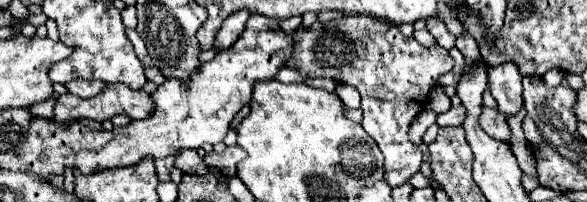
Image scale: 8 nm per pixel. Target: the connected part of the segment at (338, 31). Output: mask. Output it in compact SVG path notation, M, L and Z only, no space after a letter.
M347 16L343 20L315 22L309 28L297 28L293 34L293 56L285 62L287 68L301 72L305 78L331 78L335 82L351 84L361 94L363 108L363 128L377 142L385 156L385 180L391 186L401 186L409 182L421 168L421 150L409 140L411 122L425 108L427 94L437 86L437 78L453 68L453 58L449 50L435 44L431 48L421 46L415 38L407 38L399 32L395 24L385 24L375 16Z

